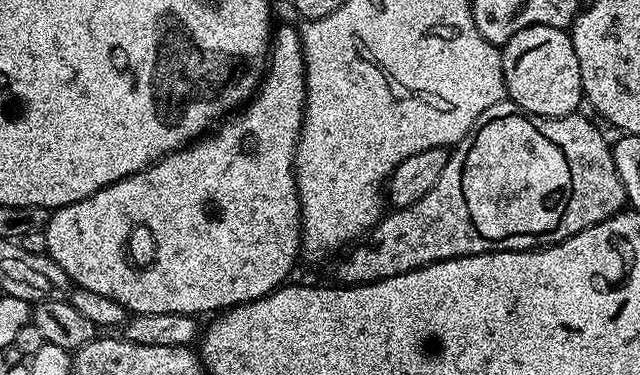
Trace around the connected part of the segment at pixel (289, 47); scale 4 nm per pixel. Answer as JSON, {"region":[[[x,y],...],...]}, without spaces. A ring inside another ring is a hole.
{"region":[[[284,25],[275,30],[270,42],[270,56],[263,81],[254,96],[239,111],[221,120],[207,135],[195,140],[191,145],[175,152],[167,153],[148,168],[129,177],[123,177],[113,185],[98,190],[94,195],[78,203],[63,205],[48,218],[46,235],[47,256],[66,271],[73,286],[98,291],[106,299],[114,299],[123,305],[129,314],[138,313],[200,313],[215,314],[217,311],[232,309],[247,301],[265,297],[289,280],[296,256],[301,256],[300,240],[300,200],[296,190],[296,144],[300,138],[300,128],[304,122],[304,52],[300,46],[300,35],[295,28]]]}

